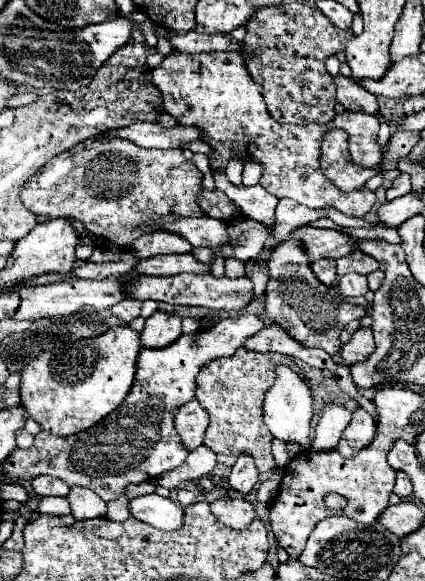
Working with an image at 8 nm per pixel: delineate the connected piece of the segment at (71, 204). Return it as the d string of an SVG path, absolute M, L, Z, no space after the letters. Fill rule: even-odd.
M92 137L76 147L60 153L50 159L26 185L22 191L22 203L40 217L46 215L66 215L84 223L88 231L96 237L102 237L108 243L116 243L120 247L130 245L130 241L138 239L146 229L140 229L140 223L156 217L156 215L182 215L182 217L198 217L204 215L198 209L196 195L202 187L202 173L196 165L184 157L182 149L146 149L134 145L128 139L120 137Z

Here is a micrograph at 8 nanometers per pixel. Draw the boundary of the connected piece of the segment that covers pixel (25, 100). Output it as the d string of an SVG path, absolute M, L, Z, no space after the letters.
M33 92L17 94L8 100L6 107L16 108L19 106L25 106L33 103L36 99L38 99L38 95Z

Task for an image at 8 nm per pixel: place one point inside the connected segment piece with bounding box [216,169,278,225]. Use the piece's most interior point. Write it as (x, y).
(255, 203)

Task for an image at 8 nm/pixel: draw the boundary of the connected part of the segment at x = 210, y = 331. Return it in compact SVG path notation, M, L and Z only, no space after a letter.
M240 315L220 319L216 325L196 331L192 335L180 335L172 345L162 349L142 349L136 363L136 379L132 391L122 405L102 419L98 425L84 433L58 437L46 431L38 433L34 445L28 451L14 449L4 461L4 473L8 479L32 479L38 475L54 475L72 485L82 485L98 493L104 501L114 501L124 495L124 487L130 483L142 483L154 479L186 459L186 449L174 433L176 411L194 401L196 375L202 365L230 357L244 345L244 339L258 333L264 321L258 315Z

